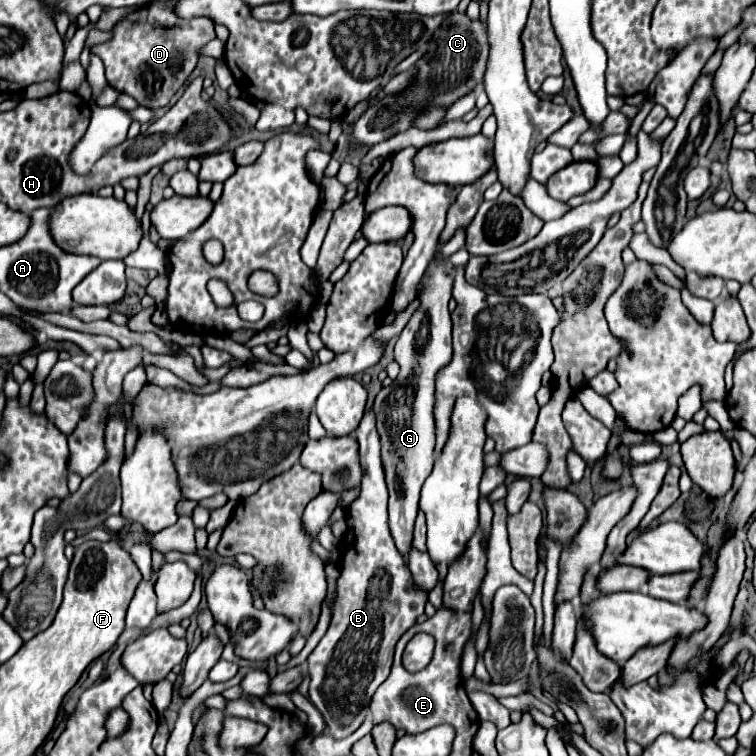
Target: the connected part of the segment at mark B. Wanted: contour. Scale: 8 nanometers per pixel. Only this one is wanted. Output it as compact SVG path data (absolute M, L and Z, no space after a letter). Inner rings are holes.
M372 406L366 410L356 430L356 440L360 442L360 464L364 468L362 488L358 498L346 508L348 530L340 542L340 576L336 580L336 596L330 608L330 626L326 630L326 636L308 656L308 674L312 676L310 700L324 716L326 724L330 726L330 736L336 740L342 740L360 728L368 714L368 704L376 692L376 686L380 686L388 678L396 642L416 622L416 618L424 614L424 604L428 602L428 596L414 586L412 574L404 564L404 558L396 550L388 528L388 490L384 482L384 470L380 460L380 436L376 432L376 416Z

